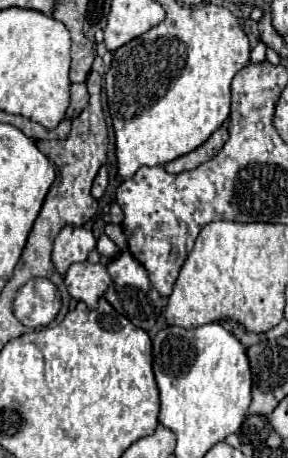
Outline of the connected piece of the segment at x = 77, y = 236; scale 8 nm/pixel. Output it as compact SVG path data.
M75 225L63 227L53 243L55 269L61 275L65 275L71 263L85 261L93 249L95 249L95 237L89 229L75 227Z

